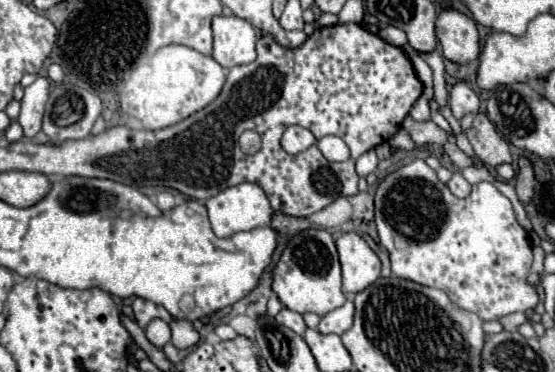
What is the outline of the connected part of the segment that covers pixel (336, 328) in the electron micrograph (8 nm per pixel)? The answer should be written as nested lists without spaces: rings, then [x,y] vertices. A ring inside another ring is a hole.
[[[346,301],[342,307],[326,313],[320,319],[318,331],[324,333],[324,335],[328,335],[328,333],[342,335],[344,331],[348,331],[352,327],[352,315],[354,315],[354,303],[352,301]]]

